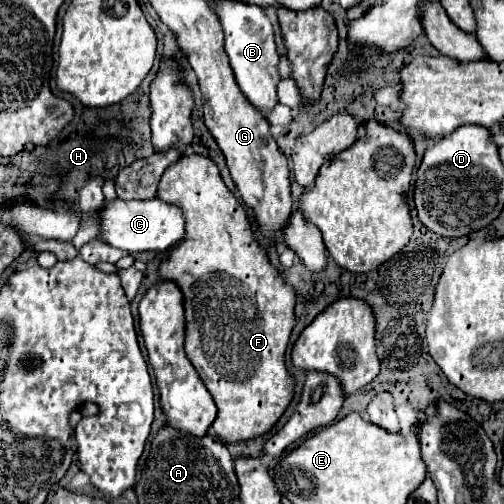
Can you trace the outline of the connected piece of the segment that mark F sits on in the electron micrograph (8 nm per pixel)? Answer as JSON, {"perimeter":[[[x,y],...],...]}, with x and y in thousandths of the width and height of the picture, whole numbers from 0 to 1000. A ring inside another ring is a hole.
{"perimeter":[[[381,306],[381,310],[365,310],[361,317],[353,317],[349,325],[341,325],[337,333],[329,333],[317,369],[313,369],[313,393],[353,405],[357,413],[365,413],[365,429],[369,429],[369,476],[361,476],[361,484],[353,484],[353,492],[341,492],[337,504],[325,512],[325,520],[317,524],[317,552],[337,552],[345,556],[357,575],[365,579],[365,607],[369,607],[369,702],[377,710],[377,718],[385,722],[385,730],[393,734],[393,742],[405,750],[409,770],[417,774],[421,790],[429,794],[433,806],[433,825],[421,841],[425,857],[433,869],[440,869],[444,877],[480,877],[480,873],[496,873],[508,865],[520,865],[528,857],[536,857],[536,849],[556,833],[556,825],[567,817],[579,786],[583,786],[583,746],[571,738],[567,730],[567,690],[571,690],[571,675],[575,675],[575,659],[583,651],[583,603],[587,603],[587,583],[583,571],[556,548],[552,532],[544,532],[532,516],[532,504],[524,500],[524,492],[508,480],[504,464],[500,464],[500,448],[492,437],[492,425],[484,417],[484,409],[476,409],[476,401],[468,397],[468,389],[448,373],[444,357],[437,353],[437,341],[429,333],[429,325],[417,313]]]}

